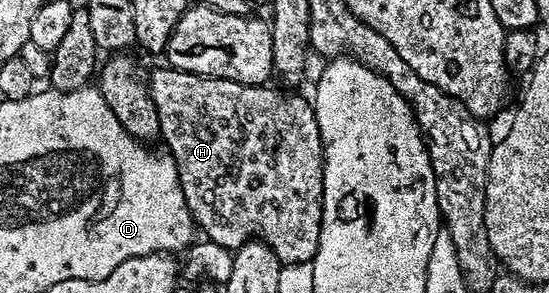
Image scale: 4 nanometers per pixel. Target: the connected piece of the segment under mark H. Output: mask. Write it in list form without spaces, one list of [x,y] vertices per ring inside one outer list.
[[[161,65],[156,72],[151,72],[150,86],[152,100],[158,109],[159,138],[168,142],[166,151],[176,162],[179,183],[182,185],[187,208],[190,209],[195,226],[205,232],[205,238],[231,251],[258,238],[270,246],[283,266],[311,262],[321,241],[322,201],[324,200],[324,142],[318,129],[315,106],[309,100],[307,103],[300,95],[283,95],[282,92],[275,91],[272,85],[253,85],[229,79],[214,79],[210,75],[195,75],[167,65]]]

